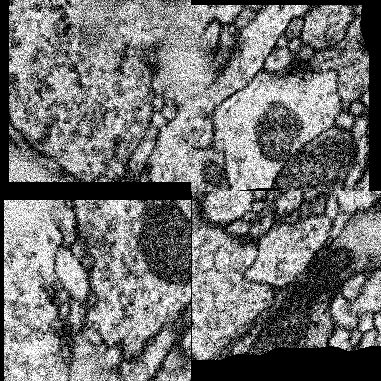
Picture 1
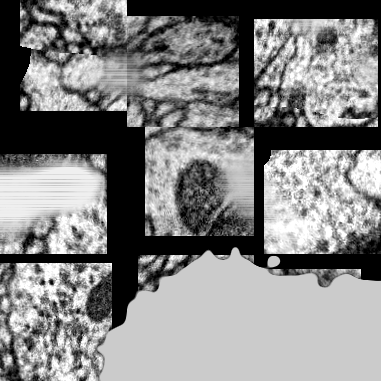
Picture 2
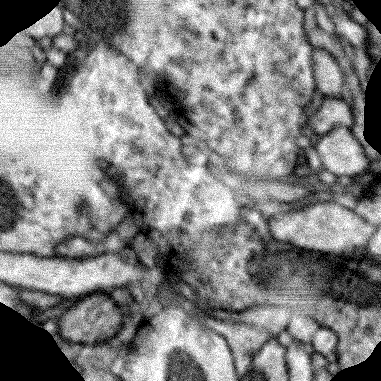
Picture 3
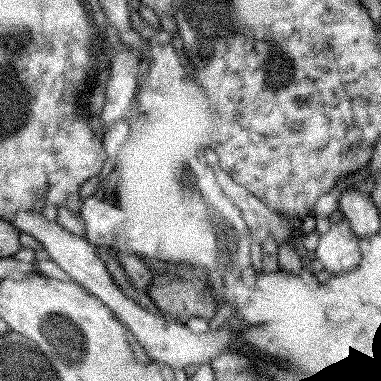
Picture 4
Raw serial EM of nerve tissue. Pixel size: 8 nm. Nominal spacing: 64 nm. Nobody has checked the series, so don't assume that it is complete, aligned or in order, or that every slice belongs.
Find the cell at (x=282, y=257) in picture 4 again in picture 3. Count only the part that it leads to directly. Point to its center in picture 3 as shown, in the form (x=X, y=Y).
(x=284, y=193)

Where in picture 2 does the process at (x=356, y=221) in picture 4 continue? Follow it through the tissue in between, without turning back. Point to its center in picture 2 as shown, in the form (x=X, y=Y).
(x=40, y=37)

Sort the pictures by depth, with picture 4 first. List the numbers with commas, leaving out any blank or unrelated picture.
4, 2, 1, 3

